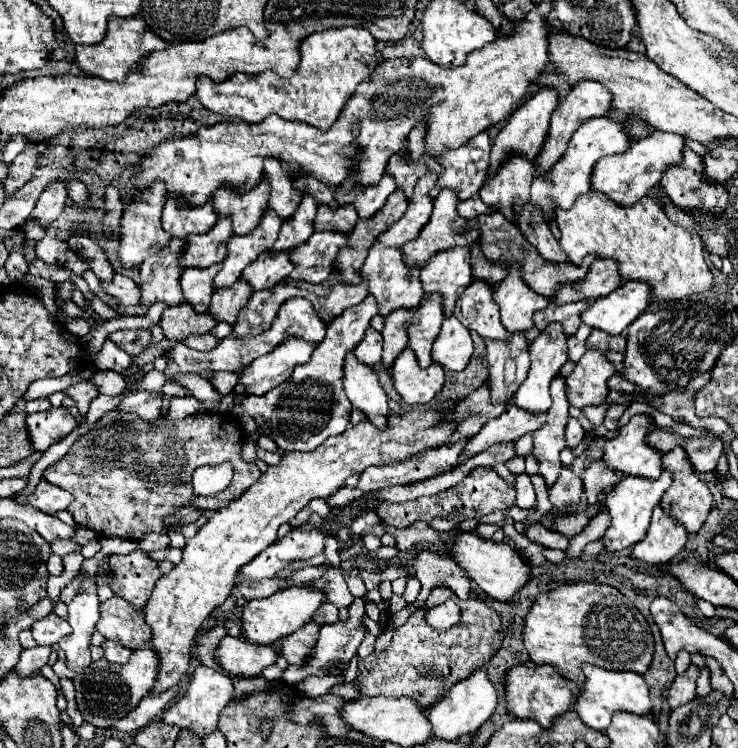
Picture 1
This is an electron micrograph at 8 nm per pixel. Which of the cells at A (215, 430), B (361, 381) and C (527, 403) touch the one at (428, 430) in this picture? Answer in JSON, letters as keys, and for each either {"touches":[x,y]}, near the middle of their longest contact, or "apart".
{"A":{"touches":[241,495]},"B":{"touches":[377,426]},"C":"apart"}

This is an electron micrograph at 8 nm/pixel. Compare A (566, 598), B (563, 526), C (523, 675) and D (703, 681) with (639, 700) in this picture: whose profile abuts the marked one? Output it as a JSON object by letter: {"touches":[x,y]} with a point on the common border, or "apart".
{"A":{"touches":[603,668]},"B":"apart","C":{"touches":[574,698]},"D":"apart"}

